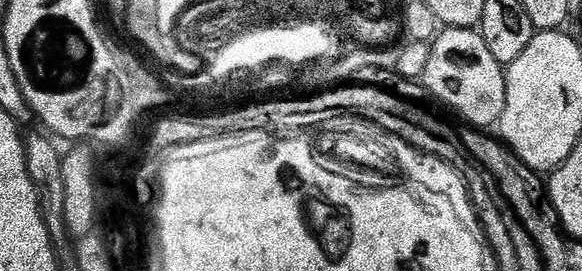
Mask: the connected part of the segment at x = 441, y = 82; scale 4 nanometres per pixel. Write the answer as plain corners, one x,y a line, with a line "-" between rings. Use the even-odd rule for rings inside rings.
444,27
432,39
430,61
422,76
422,83
436,99
453,107
473,128
495,128
506,105
505,68
486,49
486,41
479,30
471,27

